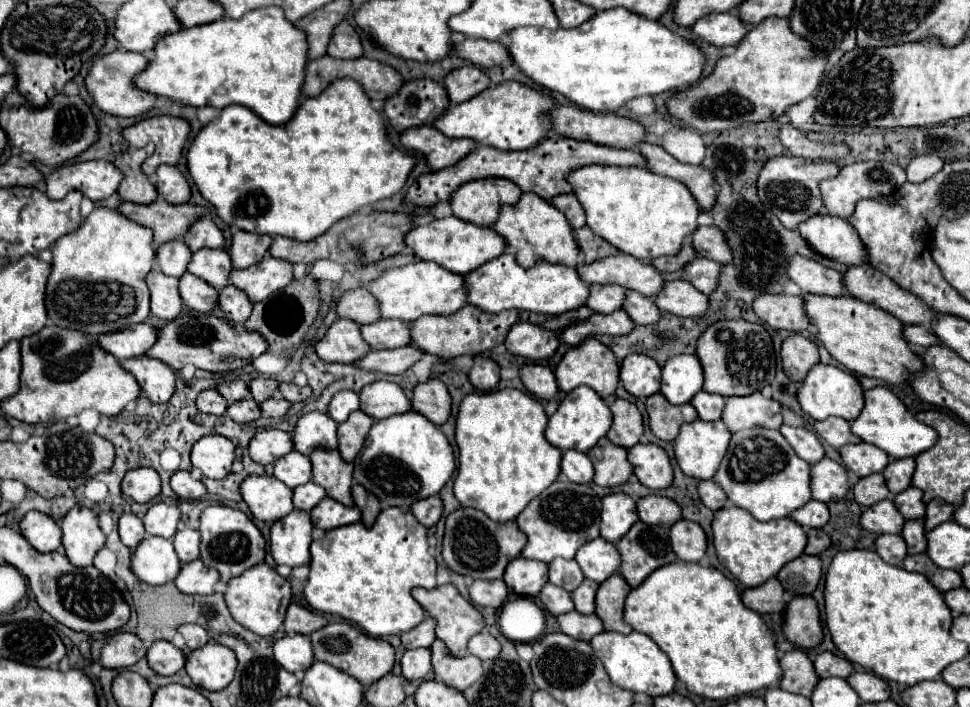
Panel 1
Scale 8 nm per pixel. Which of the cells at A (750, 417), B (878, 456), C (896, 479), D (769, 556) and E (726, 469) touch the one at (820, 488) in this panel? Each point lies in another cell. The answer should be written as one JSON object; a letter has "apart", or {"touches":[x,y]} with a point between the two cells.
{"A":"apart","B":{"touches":[845,468]},"C":"apart","D":"apart","E":{"touches":[809,482]}}

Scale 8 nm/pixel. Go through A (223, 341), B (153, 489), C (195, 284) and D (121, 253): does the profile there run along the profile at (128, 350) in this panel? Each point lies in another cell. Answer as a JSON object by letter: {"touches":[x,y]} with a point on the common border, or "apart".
{"A":{"touches":[153,344]},"B":"apart","C":"apart","D":{"touches":[122,329]}}

